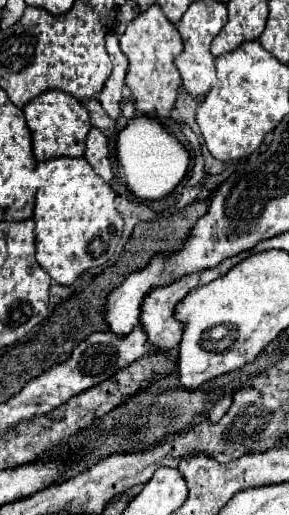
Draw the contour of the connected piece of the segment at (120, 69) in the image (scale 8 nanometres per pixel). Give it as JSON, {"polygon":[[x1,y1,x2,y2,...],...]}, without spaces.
{"polygon":[[109,32,105,36,105,48,113,60,113,72,105,82,105,88,99,94,99,102,103,104,105,112,111,118,119,118,121,114,121,88,125,82,125,72,127,72,127,58,119,48,119,36,115,32]]}

